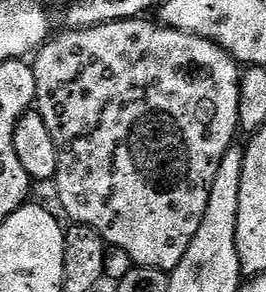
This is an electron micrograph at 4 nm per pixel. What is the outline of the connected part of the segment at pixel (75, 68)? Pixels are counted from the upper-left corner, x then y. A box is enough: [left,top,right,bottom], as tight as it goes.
[32,17,240,272]

